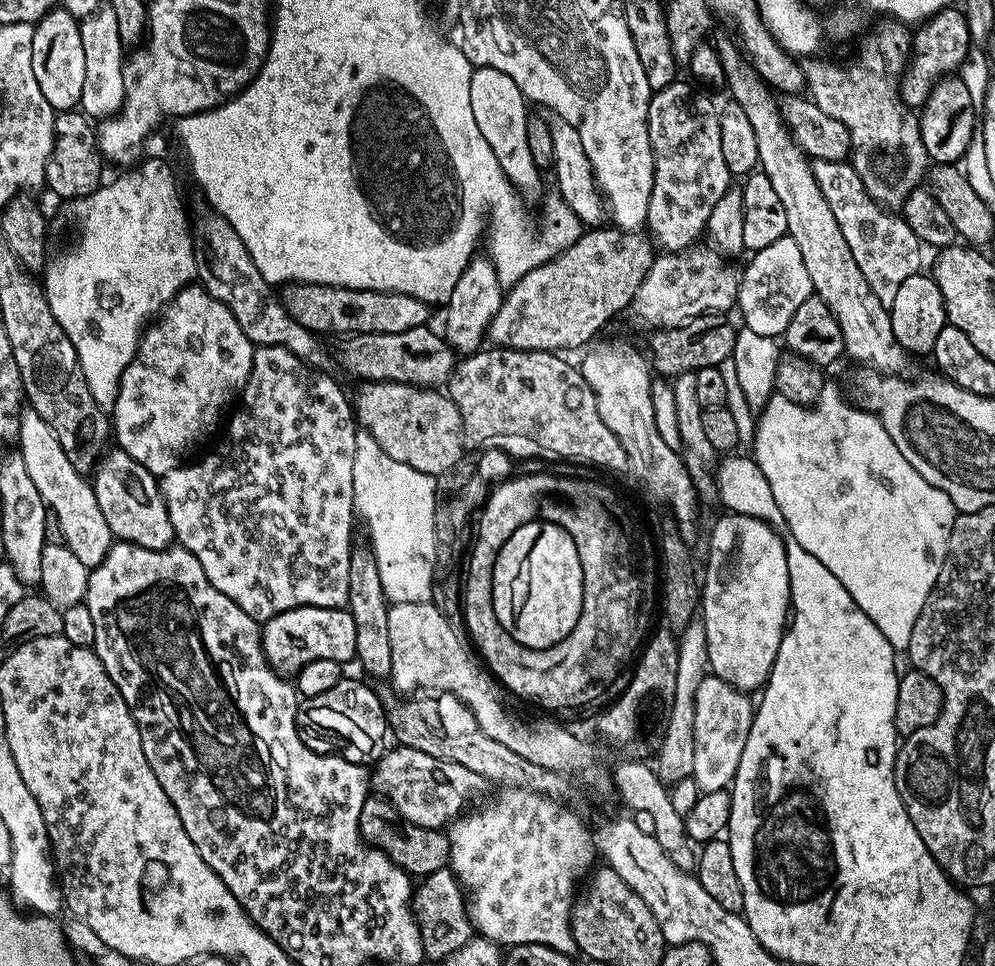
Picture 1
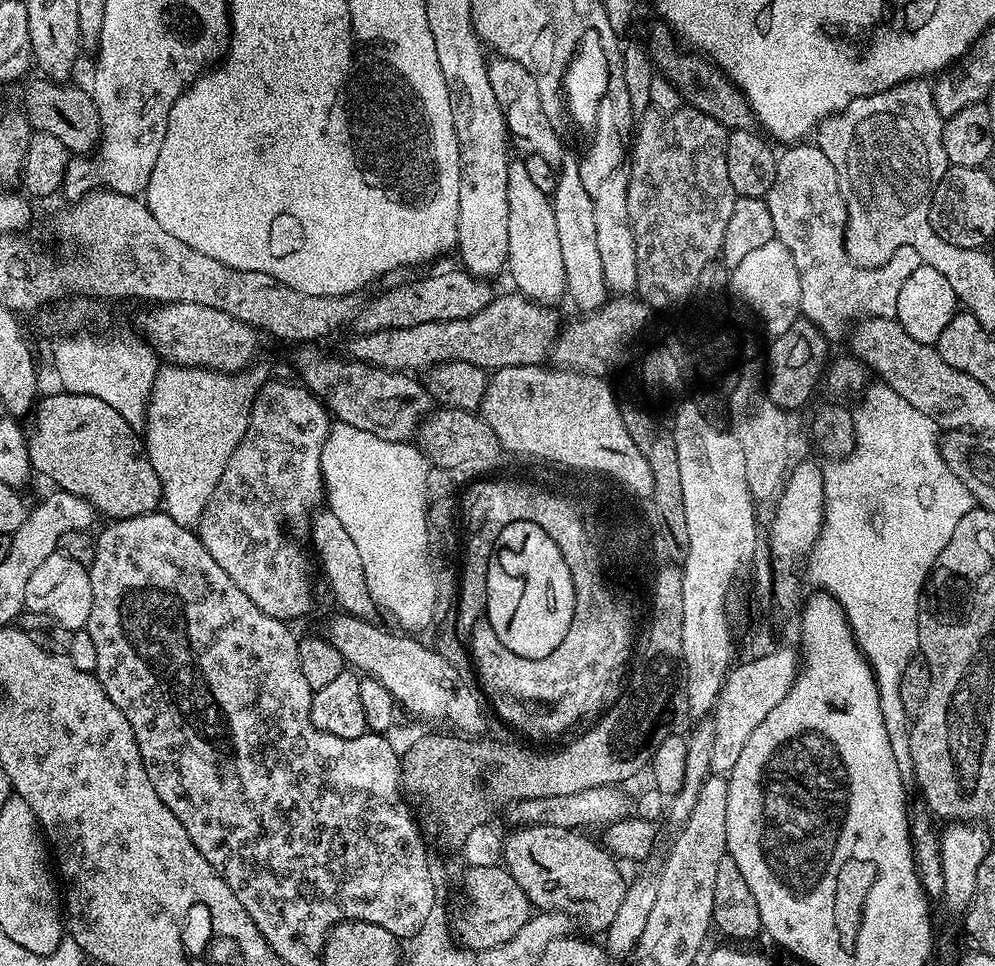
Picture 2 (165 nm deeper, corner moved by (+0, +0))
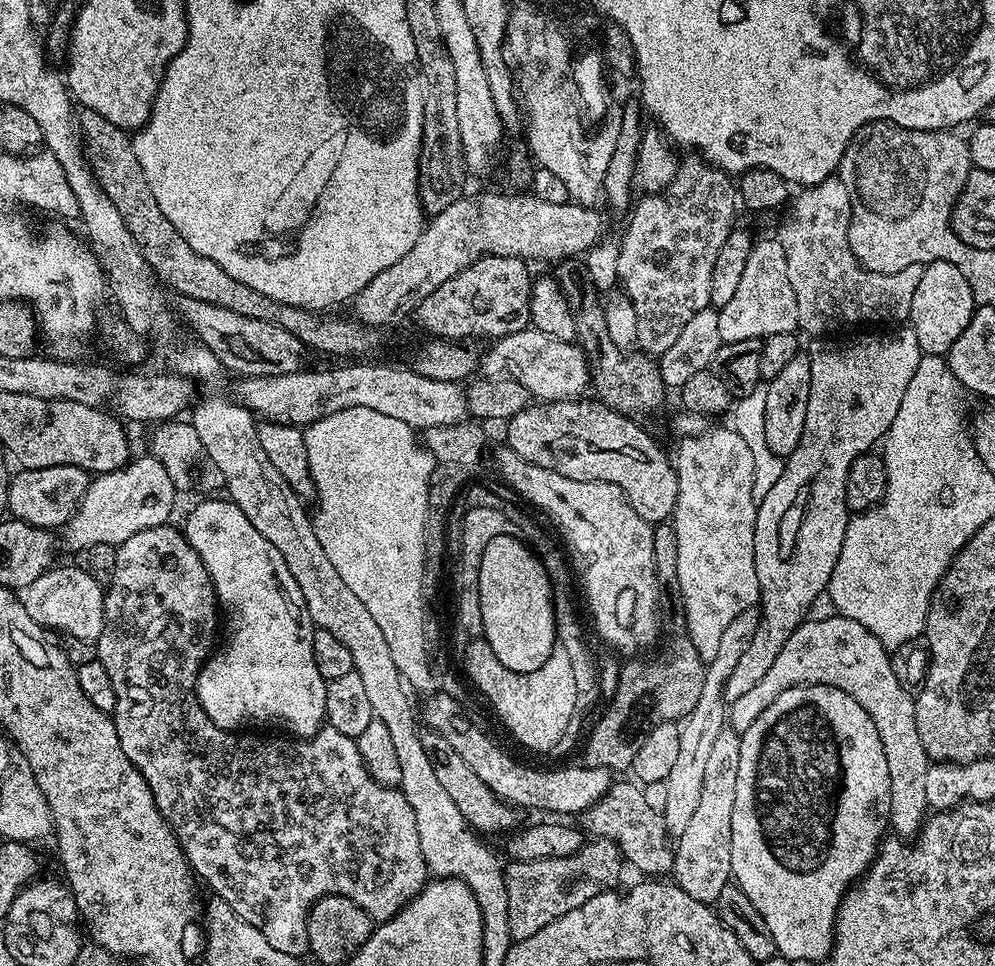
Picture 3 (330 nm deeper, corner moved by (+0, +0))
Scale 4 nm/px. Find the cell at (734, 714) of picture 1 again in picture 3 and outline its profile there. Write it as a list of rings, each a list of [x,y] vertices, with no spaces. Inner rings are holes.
[[[839,614],[831,615],[825,620],[815,620],[815,618],[805,620],[798,626],[798,630],[794,630],[794,634],[790,634],[790,638],[786,638],[786,646],[782,646],[778,658],[774,658],[769,672],[759,682],[754,682],[754,686],[750,686],[750,690],[746,690],[746,694],[731,701],[726,712],[727,727],[741,734],[750,730],[750,726],[754,726],[758,714],[762,714],[762,710],[766,710],[766,706],[770,706],[770,702],[774,702],[774,698],[778,698],[778,694],[791,688],[799,688],[802,684],[825,684],[850,694],[854,698],[854,702],[858,702],[858,706],[862,706],[862,710],[866,710],[866,714],[870,714],[870,718],[882,738],[882,750],[886,750],[886,767],[890,770],[888,823],[891,831],[896,831],[893,833],[900,838],[915,838],[920,835],[920,829],[923,828],[924,821],[930,812],[926,802],[926,770],[930,761],[922,746],[922,738],[918,738],[916,701],[913,693],[909,689],[903,688],[898,682],[898,678],[894,678],[892,657],[883,642],[874,638],[874,634],[870,634],[870,630],[866,630],[866,626]]]

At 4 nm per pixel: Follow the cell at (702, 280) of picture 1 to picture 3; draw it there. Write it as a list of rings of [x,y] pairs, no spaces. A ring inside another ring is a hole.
[[[529,326],[493,339],[491,344],[492,349],[485,356],[483,353],[483,367],[485,364],[493,377],[505,376],[526,386],[529,397],[537,401],[570,400],[579,397],[583,393],[580,391],[589,387],[588,359],[575,342],[554,340],[550,334]]]

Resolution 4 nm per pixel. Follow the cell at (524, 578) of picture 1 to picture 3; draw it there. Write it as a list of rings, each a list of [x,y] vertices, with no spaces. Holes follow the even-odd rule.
[[[492,540],[488,544],[489,553],[484,555],[484,624],[488,624],[490,650],[506,666],[515,672],[533,672],[542,666],[557,647],[556,613],[552,606],[552,589],[548,575],[539,556],[533,552],[524,552],[516,540]]]

